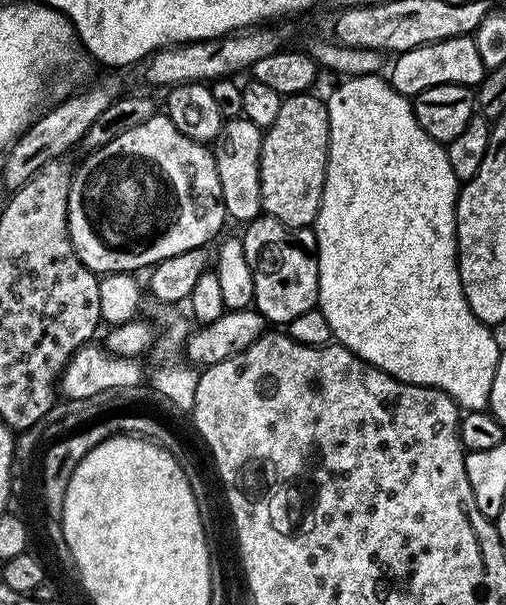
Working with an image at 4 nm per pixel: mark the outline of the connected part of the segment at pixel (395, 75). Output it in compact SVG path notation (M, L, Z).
M472 36L446 38L442 42L418 46L409 52L399 53L393 60L396 61L392 64L392 76L390 75L392 89L409 98L422 94L422 90L430 90L430 86L479 86L486 75L482 58L478 58L478 46Z

